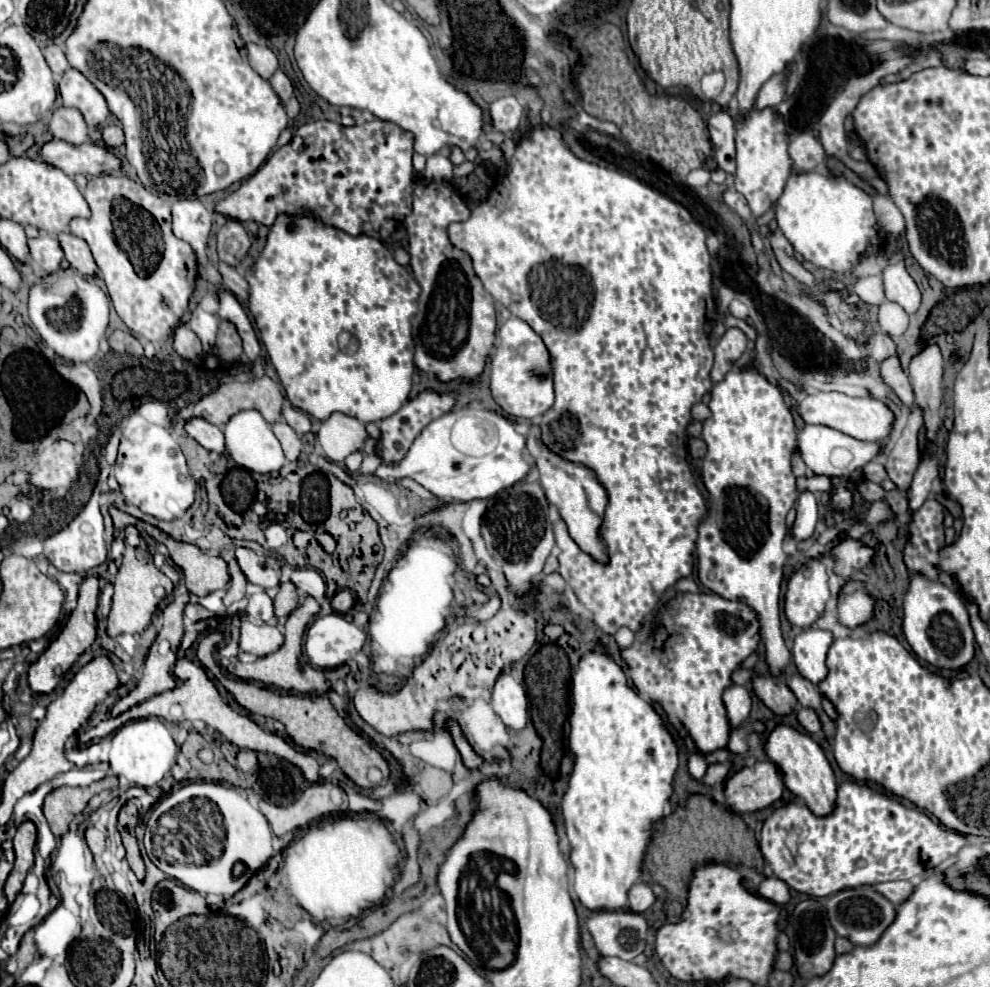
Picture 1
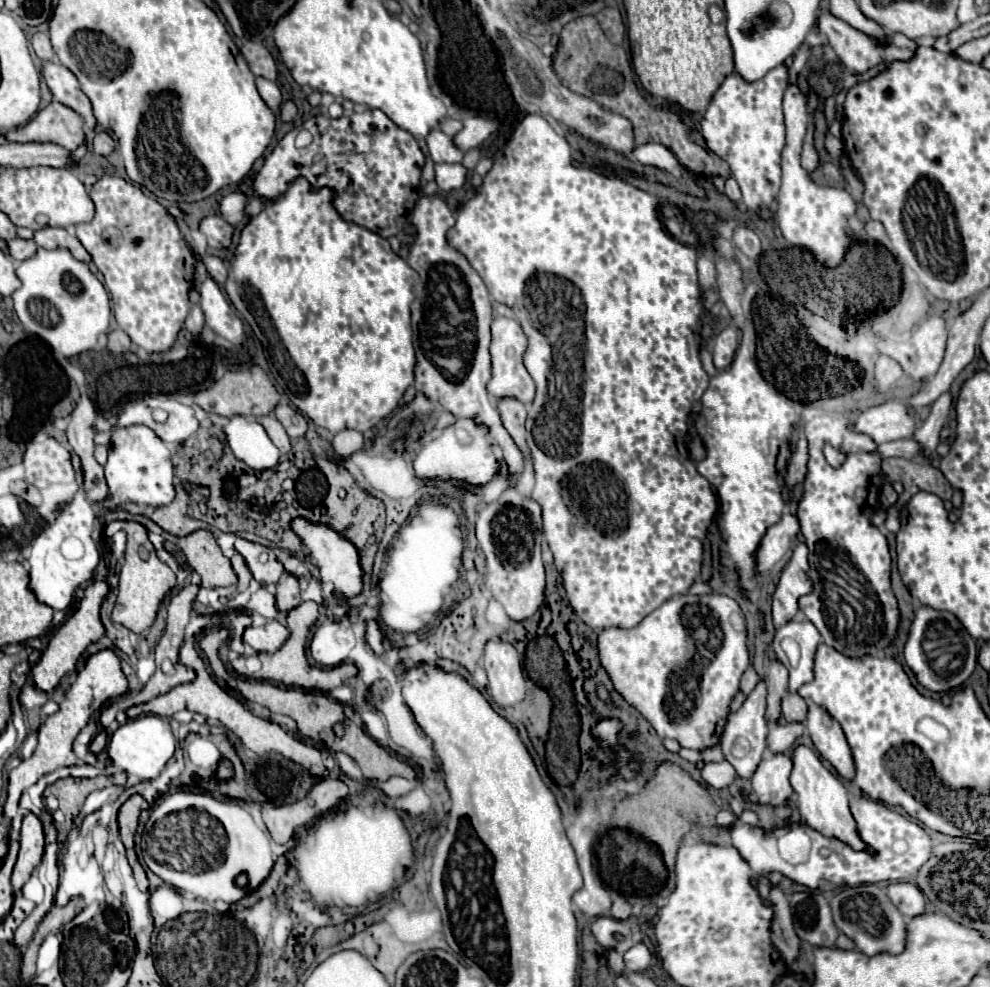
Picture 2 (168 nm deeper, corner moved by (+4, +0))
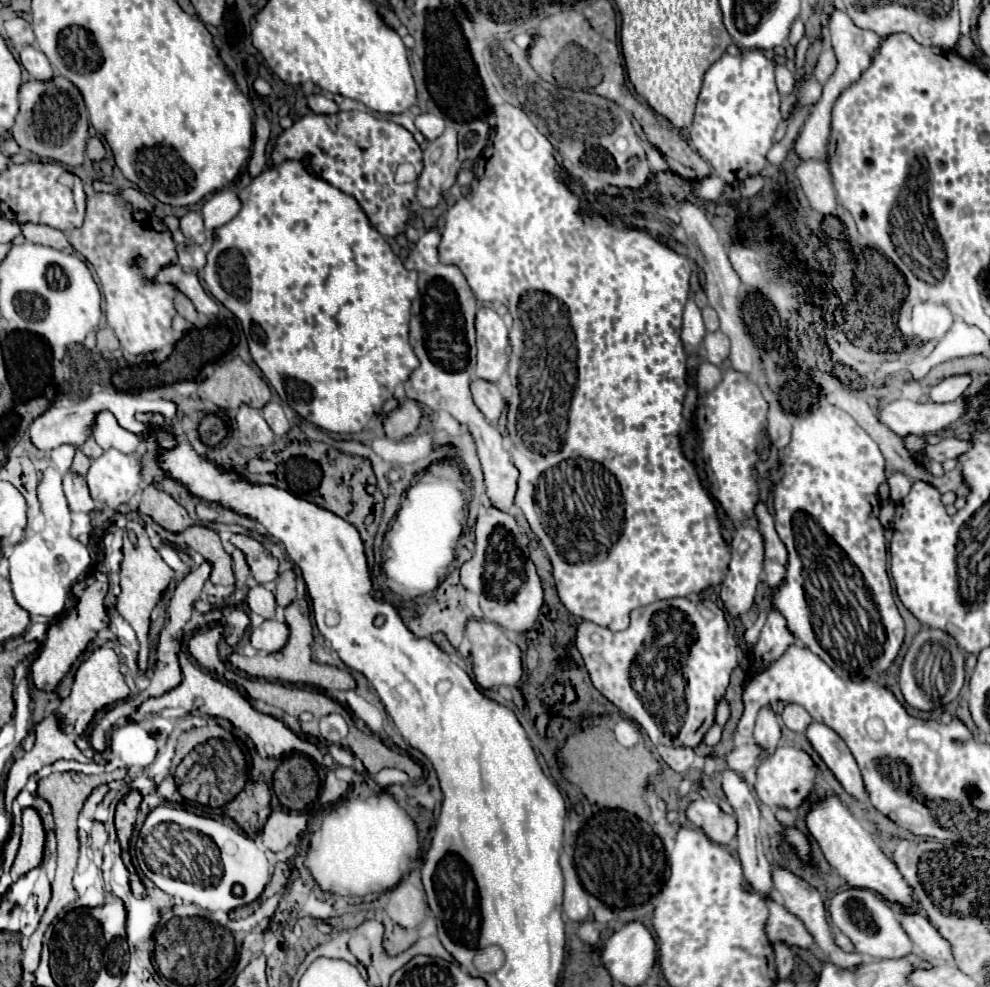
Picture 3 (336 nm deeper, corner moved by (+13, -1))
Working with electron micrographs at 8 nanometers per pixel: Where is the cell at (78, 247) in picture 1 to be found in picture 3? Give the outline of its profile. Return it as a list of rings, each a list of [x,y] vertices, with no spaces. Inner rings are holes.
[[[26,222],[26,224],[22,224],[22,232],[34,244],[50,246],[50,248],[56,248],[60,252],[72,252],[72,246],[66,240],[66,234],[56,230],[56,228],[50,228],[50,226],[44,226],[44,224]]]

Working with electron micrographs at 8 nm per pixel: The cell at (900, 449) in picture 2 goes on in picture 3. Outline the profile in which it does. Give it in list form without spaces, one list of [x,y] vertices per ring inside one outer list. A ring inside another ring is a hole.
[[[950,438],[950,440],[940,440],[936,446],[928,446],[928,448],[924,450],[924,456],[928,456],[930,460],[936,460],[936,462],[942,464],[944,460],[962,456],[962,454],[968,452],[970,448],[972,448],[972,442],[970,442],[970,440]]]

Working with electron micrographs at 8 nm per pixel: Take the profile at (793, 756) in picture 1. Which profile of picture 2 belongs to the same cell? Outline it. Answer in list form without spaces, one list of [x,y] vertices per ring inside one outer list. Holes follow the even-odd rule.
[[[797,745],[793,749],[791,759],[793,759],[791,787],[797,793],[797,805],[799,805],[801,819],[809,827],[821,831],[823,835],[833,835],[837,839],[845,839],[845,843],[849,843],[853,849],[865,847],[865,843],[861,843],[861,839],[857,839],[857,829],[853,827],[853,815],[849,811],[849,795],[847,795],[847,789],[843,787],[843,783],[823,767],[821,759],[807,745]]]

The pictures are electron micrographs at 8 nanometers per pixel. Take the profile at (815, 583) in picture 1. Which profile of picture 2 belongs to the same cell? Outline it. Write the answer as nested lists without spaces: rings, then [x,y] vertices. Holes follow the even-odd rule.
[[[799,543],[793,549],[793,557],[781,573],[773,595],[773,623],[781,627],[789,623],[799,613],[799,597],[809,595],[813,591],[813,583],[809,577],[809,551],[805,543]]]

